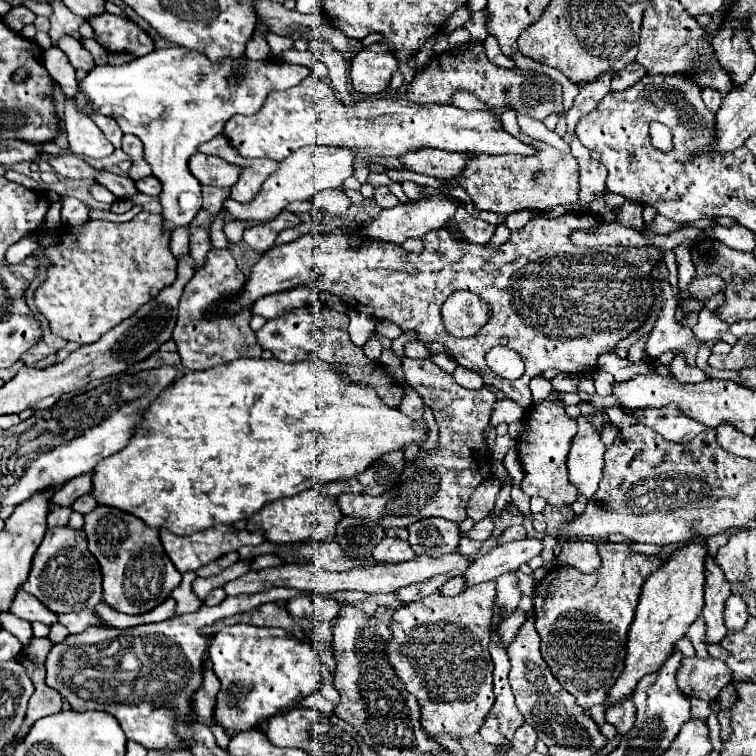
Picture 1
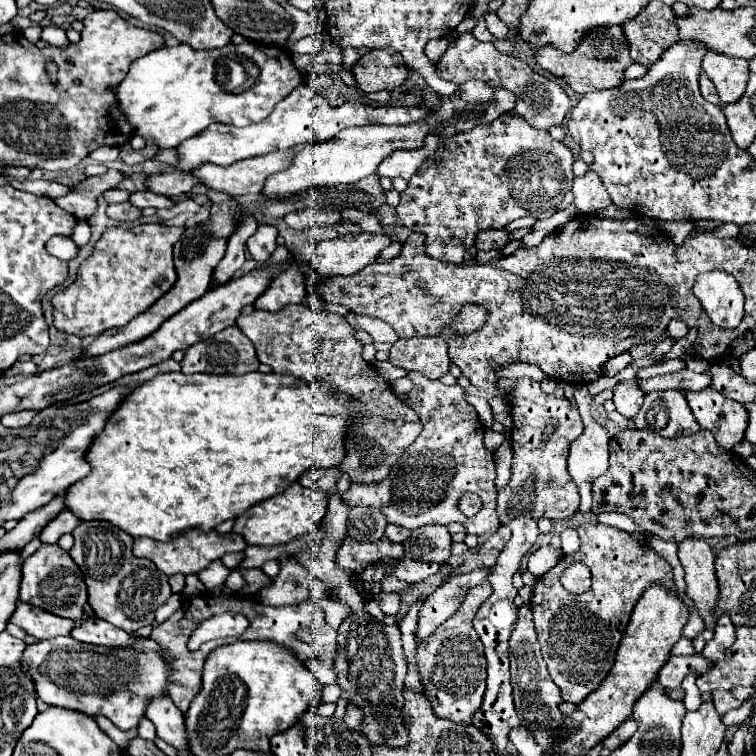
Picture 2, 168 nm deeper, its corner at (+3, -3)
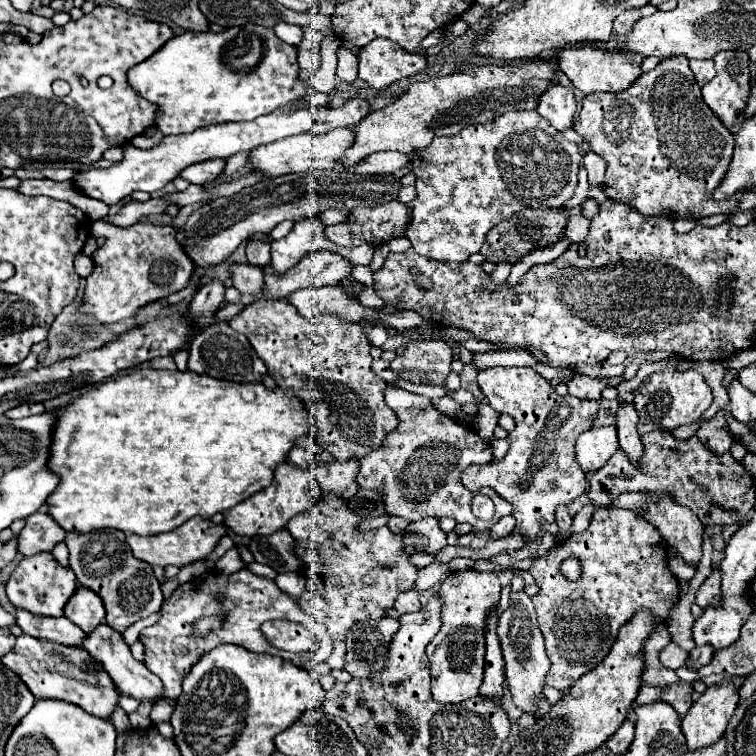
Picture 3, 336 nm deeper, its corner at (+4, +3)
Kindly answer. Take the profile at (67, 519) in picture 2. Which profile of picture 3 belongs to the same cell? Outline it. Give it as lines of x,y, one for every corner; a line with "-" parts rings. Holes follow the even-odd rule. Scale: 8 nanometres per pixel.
35,512
27,518
25,528
17,536
17,550
23,556
39,552
51,552
59,542
65,540
65,530
53,522
45,512

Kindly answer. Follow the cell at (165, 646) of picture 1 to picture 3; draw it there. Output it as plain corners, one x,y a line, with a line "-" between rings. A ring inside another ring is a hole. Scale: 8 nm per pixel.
21,634
15,642
15,646
11,648
9,654
5,654
1,658
1,664
7,666
9,670
13,670
23,682
25,686
33,692
33,696
37,700
45,700
45,698
55,698
55,700
65,700
71,704
81,706
83,710
87,710
93,716
99,718
111,718
113,710
119,706
117,704
117,688
111,680
111,676
97,668
97,672
93,672
93,676
75,676
75,678
67,678
67,676
53,676
53,652
55,652
55,644
45,644
41,640
33,640
31,636

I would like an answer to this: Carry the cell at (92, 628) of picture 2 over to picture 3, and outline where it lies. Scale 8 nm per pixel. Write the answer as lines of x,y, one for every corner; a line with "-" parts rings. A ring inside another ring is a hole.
101,624
101,628
95,628
91,634
87,634
83,648
89,654
97,656
97,660
103,662
103,668
115,680
119,692
125,692
125,694
129,694
129,696
133,696
137,700
153,700
153,702
157,702
161,698
161,680
157,680
157,676
153,676
153,672
149,672
145,668
145,664
137,662
131,656
129,646
123,642
121,634
113,632
113,628
109,628
107,624

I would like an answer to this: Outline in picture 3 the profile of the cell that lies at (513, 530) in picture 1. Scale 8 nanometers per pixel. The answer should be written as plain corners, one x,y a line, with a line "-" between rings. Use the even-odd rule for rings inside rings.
505,516
505,518
501,518
493,528
491,528
491,538
503,538
503,536
507,536
513,528
515,528
515,524
517,524
517,520
513,518
513,516

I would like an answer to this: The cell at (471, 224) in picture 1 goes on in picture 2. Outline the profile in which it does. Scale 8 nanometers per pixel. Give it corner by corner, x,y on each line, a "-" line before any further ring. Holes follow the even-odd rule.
480,230
476,236
476,248
478,250
504,248
506,244
508,244
508,232
506,230

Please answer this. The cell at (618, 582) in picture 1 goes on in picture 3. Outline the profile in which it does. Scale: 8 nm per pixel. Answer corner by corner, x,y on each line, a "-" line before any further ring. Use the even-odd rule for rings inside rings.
597,508
589,528
581,534
571,534
563,542
555,544
547,556
533,560
529,572
539,584
541,592
533,596
539,628
545,636
545,650
551,660
545,682
557,690
569,690
585,672
593,670
611,650
617,632
627,624
639,608
651,610
657,622
669,618
669,610
679,600
679,580
667,568
667,542
649,522
635,516
635,512
619,508
-
565,558
577,558
581,562
581,578
569,582
561,574
561,562

